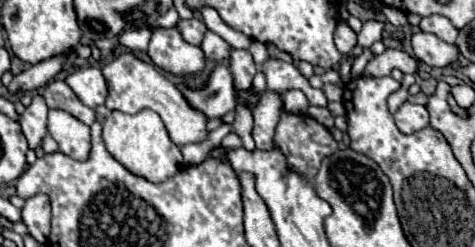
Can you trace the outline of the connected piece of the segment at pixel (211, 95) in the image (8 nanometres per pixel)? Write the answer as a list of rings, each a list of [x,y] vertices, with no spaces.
[[[215,64],[203,90],[191,90],[187,84],[177,84],[177,88],[181,90],[181,94],[185,94],[189,106],[205,114],[207,120],[221,118],[223,114],[231,112],[237,104],[237,94],[233,90],[233,76],[229,68],[223,64]]]

